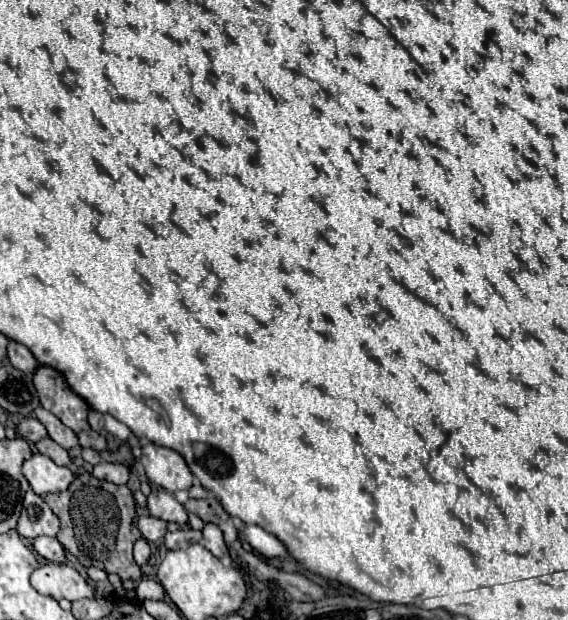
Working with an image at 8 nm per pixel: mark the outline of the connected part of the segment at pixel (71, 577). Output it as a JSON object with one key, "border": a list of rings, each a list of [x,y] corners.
{"border":[[[44,564],[32,572],[30,580],[40,594],[52,596],[54,600],[80,600],[98,596],[94,586],[86,582],[76,568],[66,564]]]}

